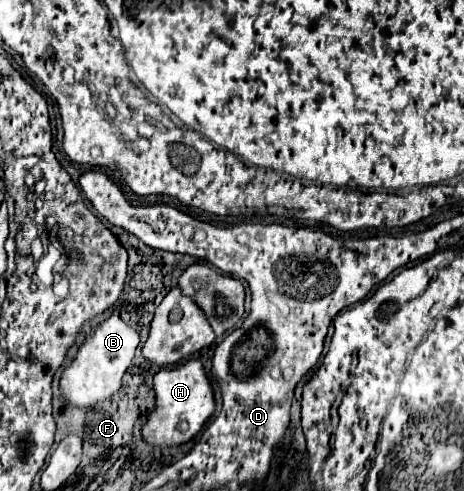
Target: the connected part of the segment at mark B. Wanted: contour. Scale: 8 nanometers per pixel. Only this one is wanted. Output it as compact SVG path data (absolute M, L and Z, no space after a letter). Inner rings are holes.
M111 315L109 319L101 321L95 327L95 331L89 337L85 337L75 359L63 369L59 381L63 397L79 407L91 407L117 393L121 389L121 377L129 367L137 345L139 345L139 333L131 329L119 315Z

